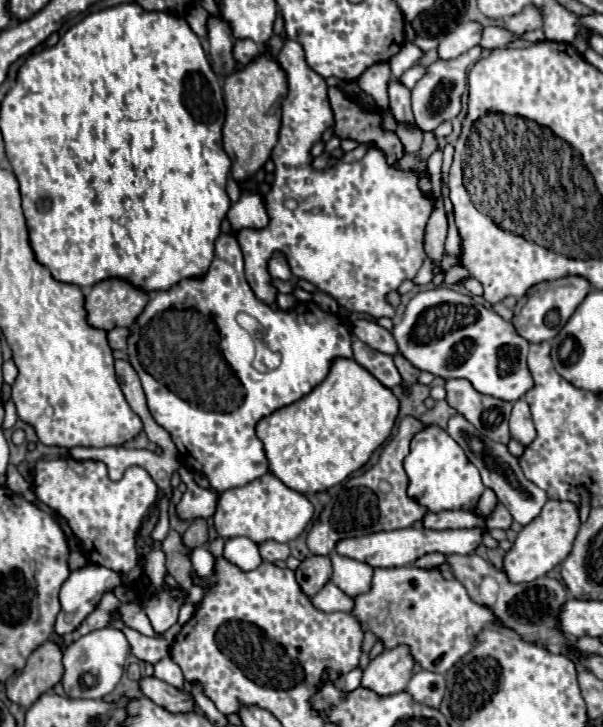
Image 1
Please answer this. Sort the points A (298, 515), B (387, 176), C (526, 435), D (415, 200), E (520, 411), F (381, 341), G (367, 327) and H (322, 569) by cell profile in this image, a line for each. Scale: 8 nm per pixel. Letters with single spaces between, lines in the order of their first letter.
A
B D
C E
F G
H

